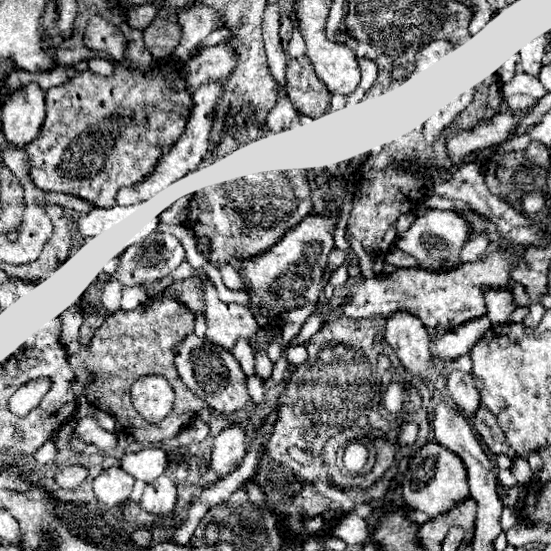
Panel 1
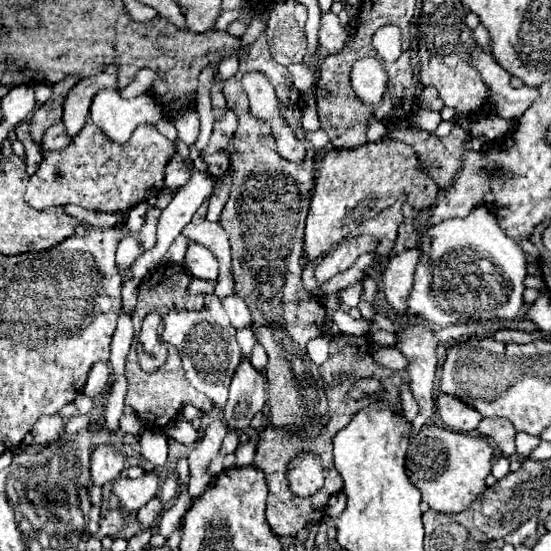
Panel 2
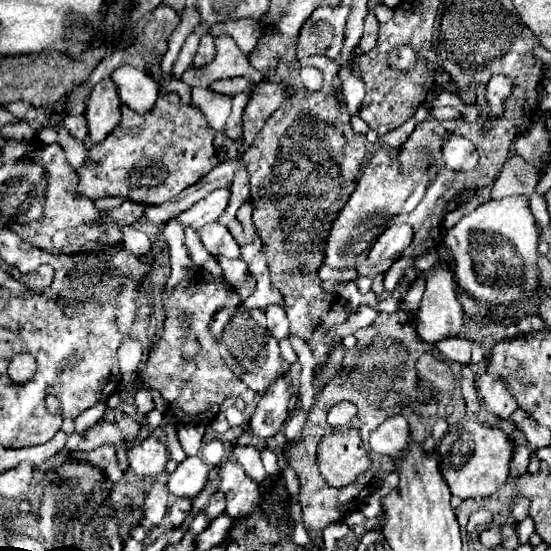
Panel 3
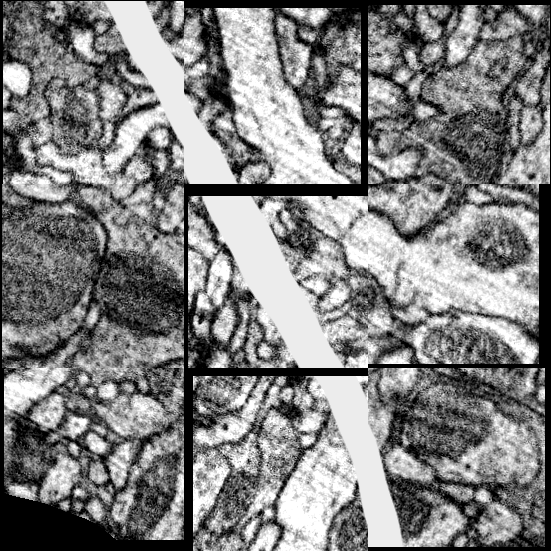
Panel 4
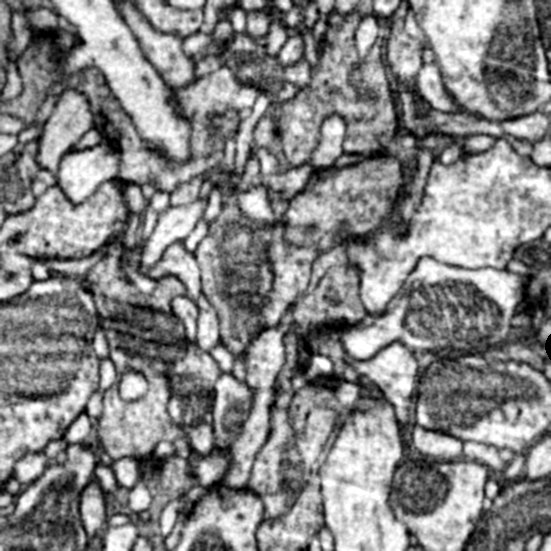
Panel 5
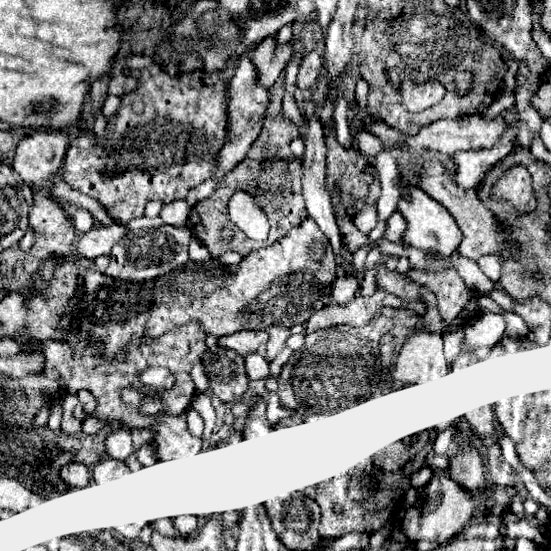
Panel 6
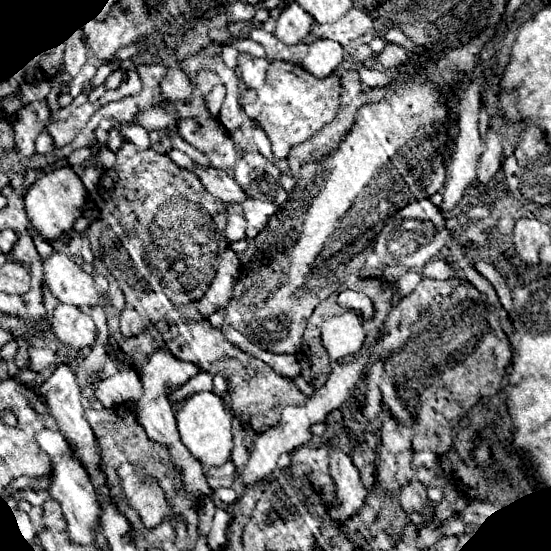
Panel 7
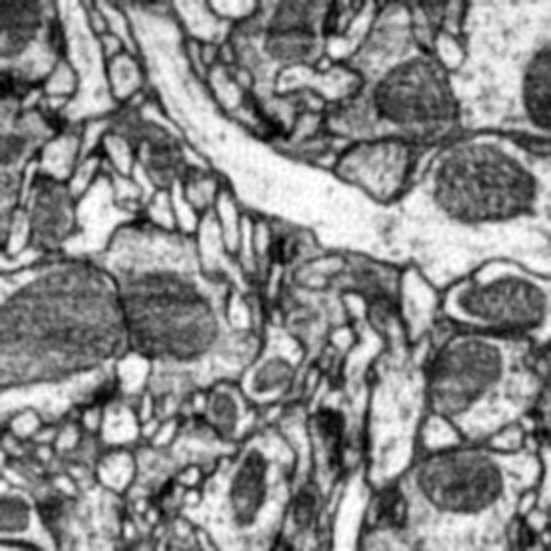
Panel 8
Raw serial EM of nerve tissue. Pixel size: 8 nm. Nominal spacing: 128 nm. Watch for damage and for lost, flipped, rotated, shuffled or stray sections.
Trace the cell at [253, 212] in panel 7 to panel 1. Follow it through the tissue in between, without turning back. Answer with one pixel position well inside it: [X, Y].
[225, 323]

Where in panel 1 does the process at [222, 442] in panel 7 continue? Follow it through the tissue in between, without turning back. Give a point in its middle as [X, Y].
[437, 236]

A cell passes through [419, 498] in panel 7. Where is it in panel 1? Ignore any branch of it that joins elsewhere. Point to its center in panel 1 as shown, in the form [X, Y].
[215, 62]

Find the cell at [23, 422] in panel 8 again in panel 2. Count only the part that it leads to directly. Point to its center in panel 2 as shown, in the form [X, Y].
[50, 430]

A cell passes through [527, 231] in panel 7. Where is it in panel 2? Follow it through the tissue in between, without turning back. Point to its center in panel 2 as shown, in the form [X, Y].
[76, 107]

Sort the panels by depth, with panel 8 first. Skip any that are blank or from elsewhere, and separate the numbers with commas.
8, 4, 5, 2, 3, 1, 6, 7

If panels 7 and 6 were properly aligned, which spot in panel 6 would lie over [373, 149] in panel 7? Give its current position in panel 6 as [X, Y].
[120, 339]

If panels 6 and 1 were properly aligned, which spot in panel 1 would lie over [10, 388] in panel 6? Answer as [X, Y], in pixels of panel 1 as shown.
[7, 398]

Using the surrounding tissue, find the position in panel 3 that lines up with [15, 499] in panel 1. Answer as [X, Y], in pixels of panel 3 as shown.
[47, 467]

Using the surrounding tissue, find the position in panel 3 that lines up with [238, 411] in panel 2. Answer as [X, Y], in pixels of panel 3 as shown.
[275, 403]

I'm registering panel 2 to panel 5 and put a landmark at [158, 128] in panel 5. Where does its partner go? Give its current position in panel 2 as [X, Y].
[193, 86]

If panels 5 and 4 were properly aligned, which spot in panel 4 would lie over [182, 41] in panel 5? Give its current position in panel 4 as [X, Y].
[305, 18]

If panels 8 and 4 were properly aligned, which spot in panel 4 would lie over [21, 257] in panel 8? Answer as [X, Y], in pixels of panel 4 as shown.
[27, 185]

